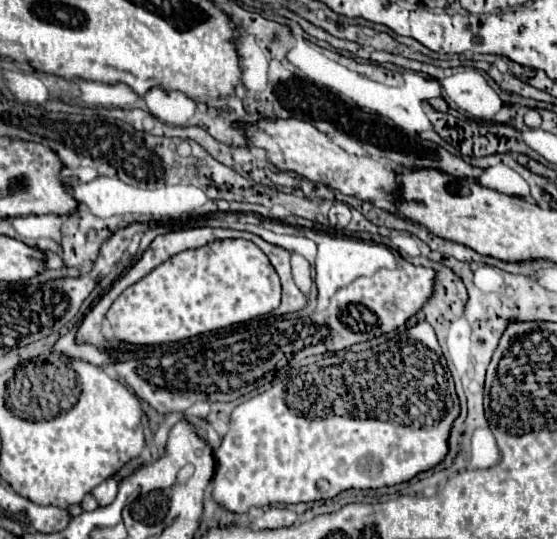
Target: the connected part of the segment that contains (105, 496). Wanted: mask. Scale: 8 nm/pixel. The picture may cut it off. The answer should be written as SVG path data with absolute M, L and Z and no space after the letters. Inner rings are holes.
M111 477L111 479L105 479L99 487L95 487L93 491L91 491L93 495L95 495L95 499L97 499L97 503L103 507L103 505L109 505L113 499L115 499L115 479Z

